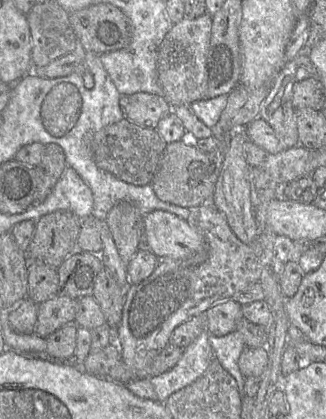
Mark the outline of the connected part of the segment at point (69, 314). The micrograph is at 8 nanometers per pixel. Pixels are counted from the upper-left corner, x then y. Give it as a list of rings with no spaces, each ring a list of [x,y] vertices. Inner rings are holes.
[[[62,294],[38,304],[35,333],[47,338],[64,325],[75,322],[77,309],[77,300]]]

